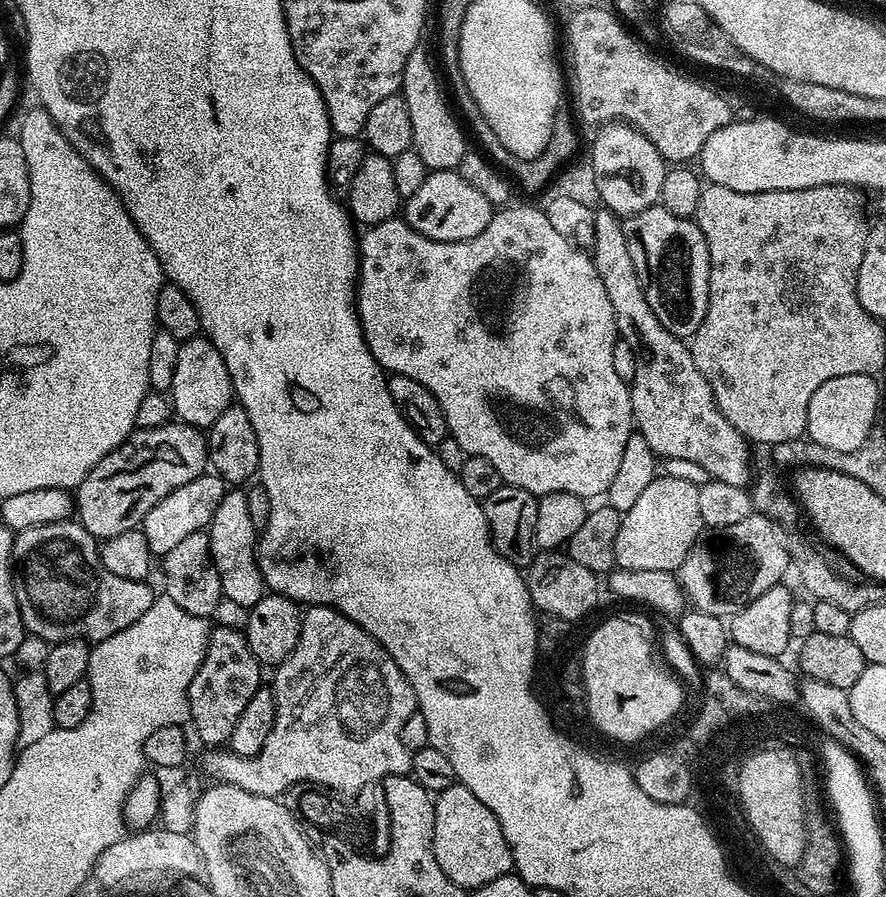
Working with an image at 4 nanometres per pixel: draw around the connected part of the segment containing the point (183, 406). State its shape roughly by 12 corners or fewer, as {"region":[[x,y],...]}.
{"region":[[203,335],[185,340],[175,419],[207,430],[233,407],[230,370]]}

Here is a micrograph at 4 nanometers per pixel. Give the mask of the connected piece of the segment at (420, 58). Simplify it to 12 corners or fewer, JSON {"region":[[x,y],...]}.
{"region":[[423,50],[402,95],[412,147],[434,172],[459,169],[461,121]]}

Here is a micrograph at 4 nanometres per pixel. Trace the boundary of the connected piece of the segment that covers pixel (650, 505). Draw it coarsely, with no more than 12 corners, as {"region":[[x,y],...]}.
{"region":[[660,474],[621,515],[616,563],[675,573],[701,536],[697,485]]}

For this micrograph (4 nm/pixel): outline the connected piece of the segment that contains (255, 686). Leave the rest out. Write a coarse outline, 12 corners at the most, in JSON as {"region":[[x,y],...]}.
{"region":[[213,627],[188,691],[204,746],[231,741],[262,665],[239,627]]}

